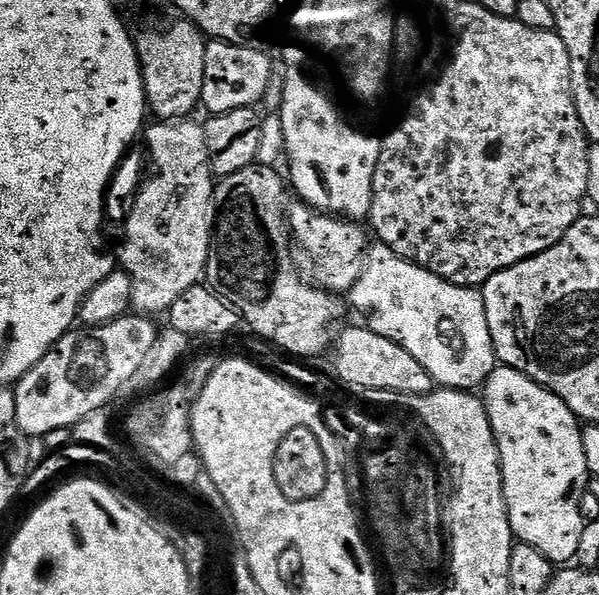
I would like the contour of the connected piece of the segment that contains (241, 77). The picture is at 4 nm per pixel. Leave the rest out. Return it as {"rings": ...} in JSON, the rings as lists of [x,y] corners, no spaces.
{"rings":[[[220,41],[206,42],[205,48],[207,49],[207,66],[203,68],[203,97],[200,106],[206,107],[210,116],[231,113],[231,109],[256,108],[257,102],[268,93],[269,82],[273,79],[273,63],[264,55],[264,50],[261,47],[244,47]]]}

